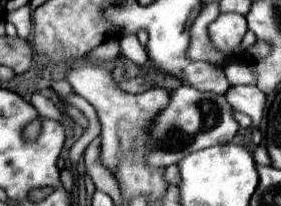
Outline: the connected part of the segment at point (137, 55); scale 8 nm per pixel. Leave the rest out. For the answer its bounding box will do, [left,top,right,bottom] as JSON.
[119,35,151,68]

